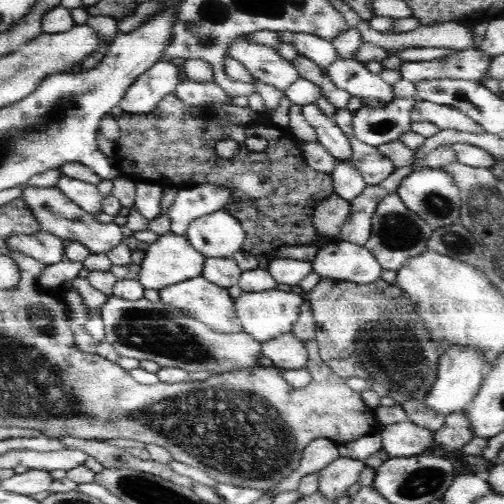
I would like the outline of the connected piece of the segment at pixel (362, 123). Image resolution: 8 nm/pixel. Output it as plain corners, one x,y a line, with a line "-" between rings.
395,97
379,113
376,106
362,105
352,114
354,136
373,147
407,137
411,131
411,110
418,98

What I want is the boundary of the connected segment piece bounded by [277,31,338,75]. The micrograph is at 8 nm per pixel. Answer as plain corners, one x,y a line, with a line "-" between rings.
278,31
281,42
291,44
297,52
318,63
318,68
324,75
327,74
327,66
338,59
338,53
332,41
326,40
314,33
300,31

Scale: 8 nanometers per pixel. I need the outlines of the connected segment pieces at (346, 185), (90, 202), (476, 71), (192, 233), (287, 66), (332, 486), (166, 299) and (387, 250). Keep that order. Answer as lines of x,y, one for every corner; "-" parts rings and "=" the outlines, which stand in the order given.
349,160
334,164
334,170
330,172
333,181
333,192
344,200
357,198
367,188
367,183
358,169
=
62,172
59,178
56,187
62,190
75,204
94,215
103,212
101,205
104,197
96,186
82,183
80,180
70,178
=
480,48
457,50
451,55
433,58
432,60
425,61
404,61
400,66
400,73
402,73
402,79
410,81
415,84
419,80
428,80
435,78
447,78
447,79
464,79
464,80
478,80
483,78
484,74
488,72
490,68
490,62
494,56
486,53
486,51
=
224,210
196,218
185,236
202,255
216,258
229,258
243,251
247,238
241,223
=
247,34
236,36
228,44
226,56
242,63
255,79
264,81
282,92
299,77
299,72
292,62
280,57
274,49
266,47
265,44
250,40
=
339,456
332,464
318,472
318,491
326,499
340,500
347,490
359,480
365,470
360,459
=
196,276
190,278
190,280
183,280
178,284
160,288
159,296
162,302
182,310
189,317
210,326
215,332
220,332
221,334
244,332
228,289
206,280
203,276
=
397,192
382,198
372,218
370,240
365,248
372,252
383,270
398,271
410,258
428,251
428,240
434,230
420,216
413,214
400,199

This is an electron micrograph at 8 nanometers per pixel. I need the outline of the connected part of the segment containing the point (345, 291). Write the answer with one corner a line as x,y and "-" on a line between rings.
324,277
314,289
304,292
302,300
312,309
320,357
338,376
367,380
372,390
378,390
376,386
380,386
386,390
382,396
390,396
400,404
421,400
430,392
432,384
436,382
441,352
416,313
416,303
398,285
392,285
381,278
370,284
358,284
350,280

